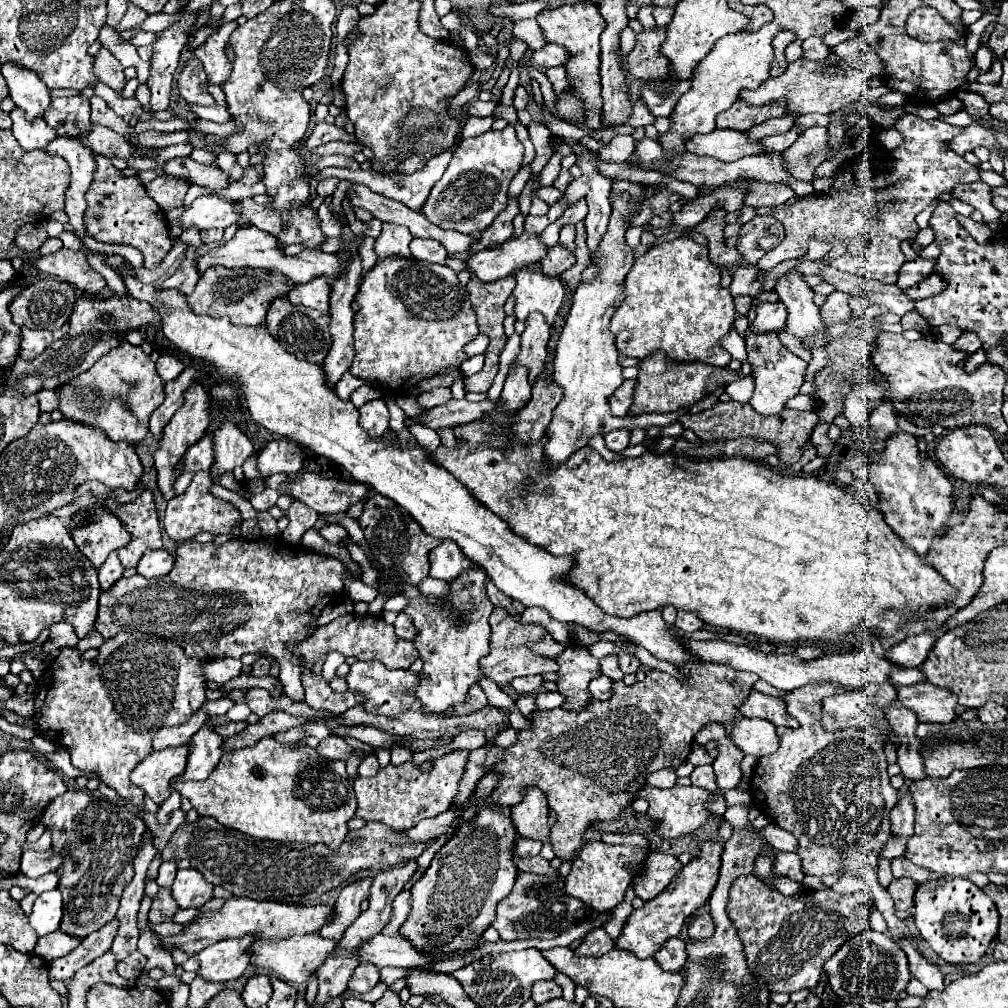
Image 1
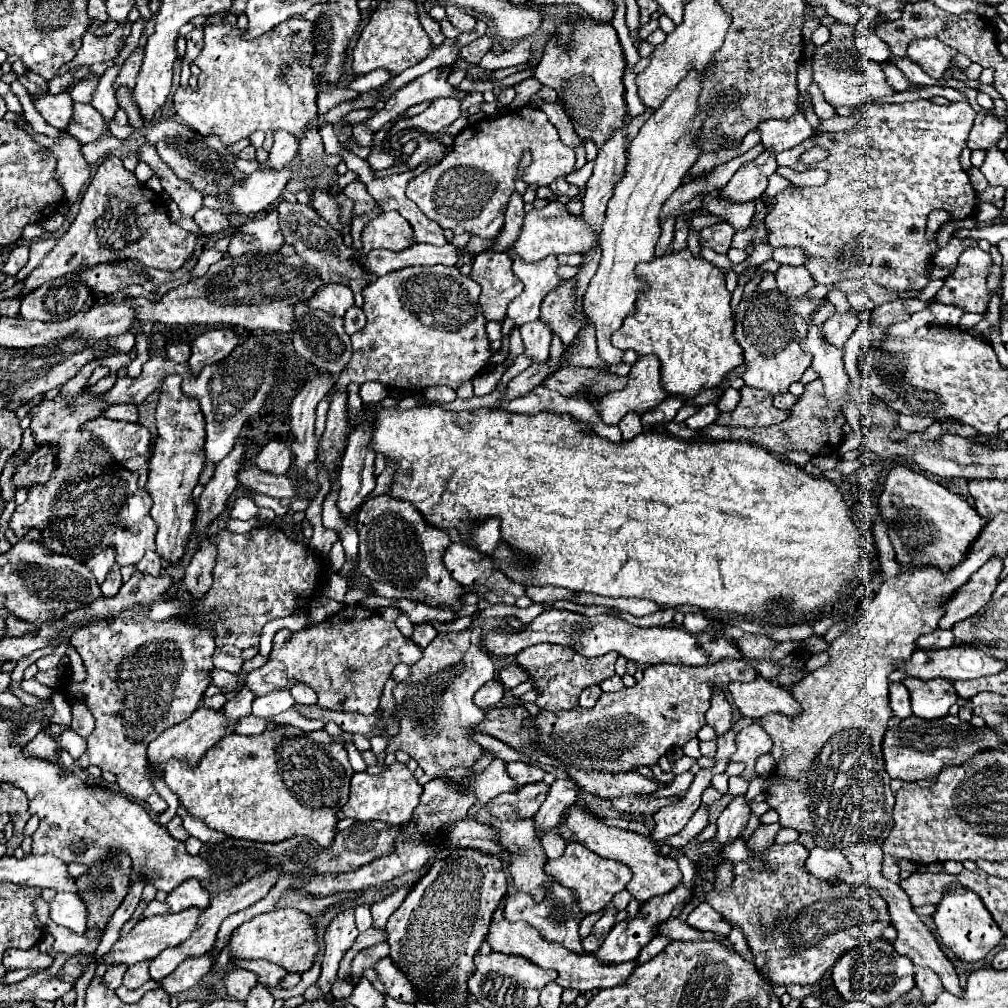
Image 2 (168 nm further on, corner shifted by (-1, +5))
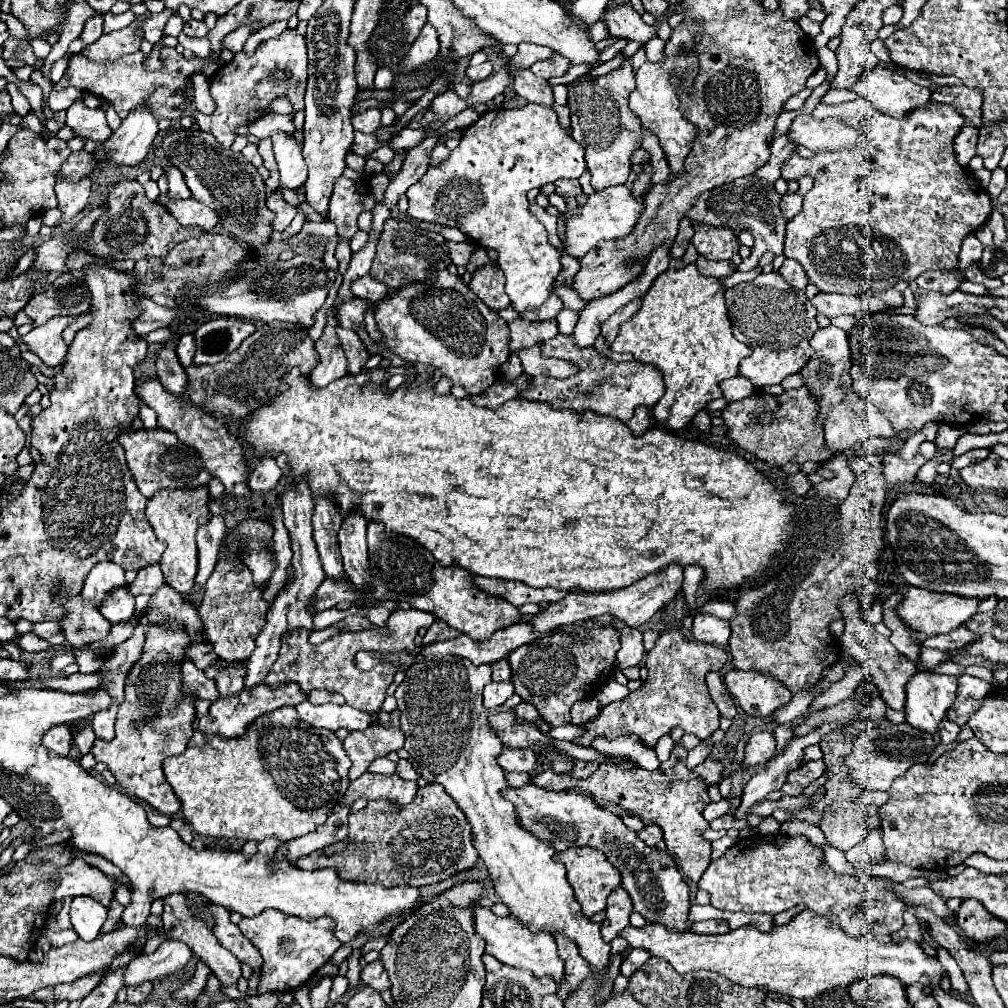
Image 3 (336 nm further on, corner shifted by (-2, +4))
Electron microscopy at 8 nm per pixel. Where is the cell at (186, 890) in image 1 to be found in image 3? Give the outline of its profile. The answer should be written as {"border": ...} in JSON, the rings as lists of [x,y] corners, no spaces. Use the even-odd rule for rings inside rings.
{"border":[[[170,894],[164,898],[162,922],[164,922],[164,936],[156,935],[149,938],[145,943],[143,952],[146,954],[154,952],[161,942],[167,939],[180,940],[180,942],[188,944],[192,948],[192,952],[210,966],[210,970],[216,974],[216,978],[220,980],[222,986],[234,986],[242,978],[240,962],[232,956],[232,952],[228,952],[222,944],[218,944],[216,936],[212,936],[212,928],[208,928],[204,918],[200,916],[198,906],[186,894]]]}

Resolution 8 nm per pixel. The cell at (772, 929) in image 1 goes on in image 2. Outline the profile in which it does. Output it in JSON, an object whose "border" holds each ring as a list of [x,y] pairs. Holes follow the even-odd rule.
{"border":[[[801,843],[787,845],[771,845],[767,851],[757,853],[751,851],[753,857],[767,861],[769,869],[753,869],[747,861],[735,863],[733,867],[733,883],[723,891],[711,891],[705,895],[705,901],[719,911],[731,925],[741,925],[747,944],[755,957],[755,967],[765,973],[777,985],[813,985],[823,977],[827,969],[831,969],[837,959],[873,939],[883,935],[883,929],[889,927],[889,911],[885,899],[867,883],[849,885],[849,883],[827,883],[807,873],[805,859],[809,851]]]}

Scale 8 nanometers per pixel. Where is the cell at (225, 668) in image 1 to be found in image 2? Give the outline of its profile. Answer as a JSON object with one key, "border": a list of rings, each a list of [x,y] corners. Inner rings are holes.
{"border":[[[357,605],[357,607],[345,607],[337,615],[303,631],[279,629],[273,639],[271,659],[261,669],[251,671],[245,685],[249,685],[251,691],[255,691],[255,695],[267,695],[271,691],[291,689],[293,685],[303,683],[317,693],[317,703],[321,707],[333,711],[353,711],[353,713],[371,715],[373,711],[379,709],[379,699],[393,667],[399,663],[415,665],[419,659],[421,659],[421,649],[411,639],[403,637],[403,633],[397,629],[395,623],[387,623],[381,617],[381,613]]]}

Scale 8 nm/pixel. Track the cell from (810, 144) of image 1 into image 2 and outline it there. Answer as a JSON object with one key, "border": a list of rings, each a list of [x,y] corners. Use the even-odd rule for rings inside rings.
{"border":[[[919,99],[919,101],[907,101],[907,103],[873,103],[873,105],[863,105],[861,109],[861,117],[859,121],[855,123],[855,127],[847,129],[847,131],[841,131],[841,133],[823,133],[819,135],[817,139],[807,139],[803,141],[801,145],[793,147],[793,149],[787,149],[783,153],[777,155],[777,165],[787,165],[795,171],[807,171],[807,169],[825,169],[827,171],[827,183],[821,185],[821,187],[797,187],[797,185],[791,185],[789,189],[781,191],[775,199],[777,199],[777,205],[775,209],[765,217],[765,225],[769,229],[769,243],[771,247],[781,247],[781,245],[793,245],[793,247],[801,247],[806,254],[806,262],[803,266],[809,269],[813,281],[817,285],[835,285],[843,279],[859,279],[859,281],[867,281],[867,283],[873,283],[873,285],[881,285],[889,291],[911,291],[911,289],[923,289],[927,283],[929,283],[929,269],[935,267],[933,259],[935,259],[935,253],[939,251],[939,245],[937,245],[937,235],[933,237],[933,241],[927,241],[927,215],[931,211],[937,211],[937,209],[945,209],[951,217],[951,221],[961,221],[961,219],[967,219],[967,217],[973,217],[977,213],[977,201],[975,201],[975,189],[967,177],[967,173],[961,169],[961,163],[959,163],[959,155],[963,151],[963,147],[967,145],[967,137],[969,137],[969,131],[971,131],[971,123],[975,119],[975,111],[969,103],[949,103],[949,105],[935,105],[927,99]],[[815,145],[823,147],[829,151],[829,155],[819,161],[819,163],[813,163],[813,165],[805,165],[801,163],[801,155],[809,149],[813,149]]]}

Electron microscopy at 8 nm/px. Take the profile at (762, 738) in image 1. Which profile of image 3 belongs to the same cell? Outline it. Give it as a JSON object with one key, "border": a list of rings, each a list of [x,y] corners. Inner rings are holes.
{"border":[[[756,732],[750,736],[746,748],[744,748],[744,766],[760,764],[772,758],[776,752],[776,740],[772,732]]]}

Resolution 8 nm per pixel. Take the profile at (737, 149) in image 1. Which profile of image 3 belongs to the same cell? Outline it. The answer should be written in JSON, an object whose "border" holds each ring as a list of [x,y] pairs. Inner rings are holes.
{"border":[[[800,114],[792,122],[788,138],[792,138],[794,144],[808,146],[816,152],[816,142],[822,142],[822,150],[844,150],[860,144],[864,140],[864,134],[842,124],[836,118],[828,118],[824,122],[812,118],[810,114]]]}

